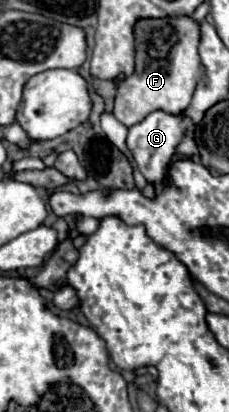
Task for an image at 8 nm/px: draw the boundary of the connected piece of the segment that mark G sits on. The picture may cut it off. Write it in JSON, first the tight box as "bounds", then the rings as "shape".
{"bounds":[127,110,191,186],"shape":[[[165,110],[151,112],[145,120],[129,128],[127,136],[127,148],[139,168],[139,172],[145,176],[145,180],[153,186],[159,186],[167,180],[169,166],[177,154],[177,146],[183,142],[191,128],[191,118],[187,114],[169,114]]]}

